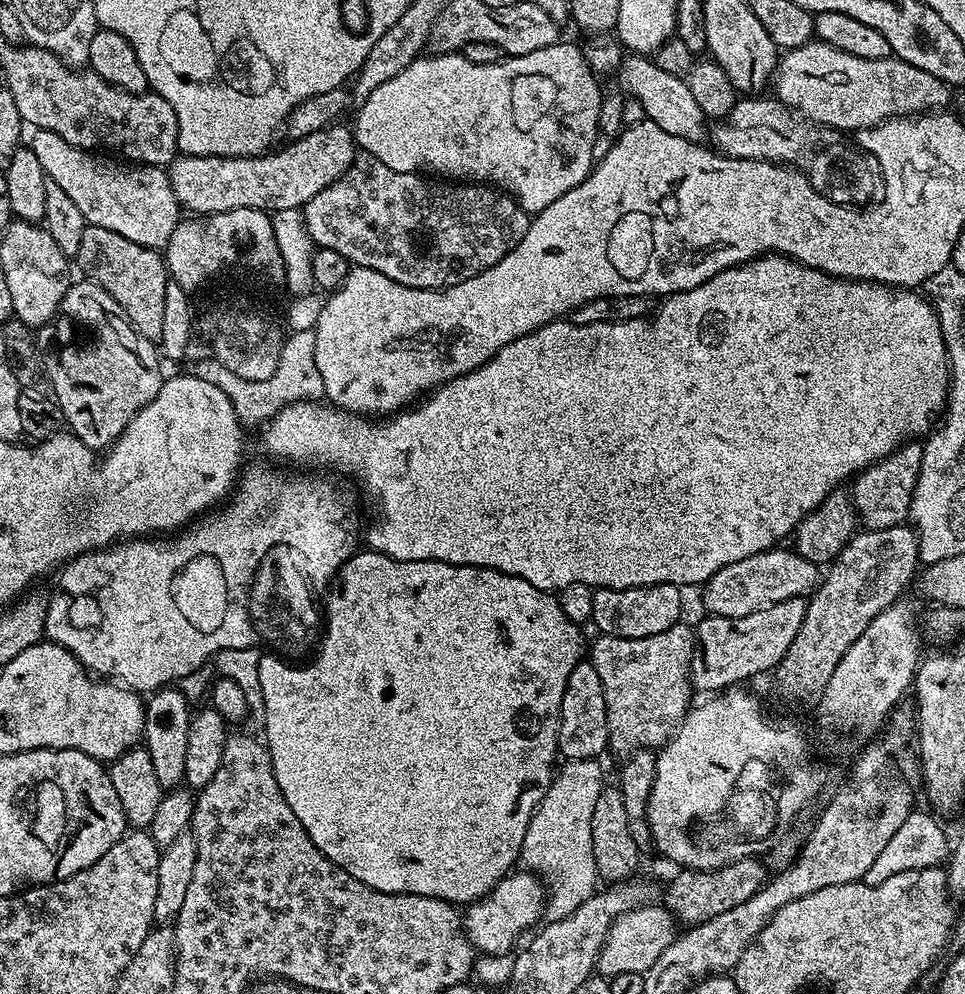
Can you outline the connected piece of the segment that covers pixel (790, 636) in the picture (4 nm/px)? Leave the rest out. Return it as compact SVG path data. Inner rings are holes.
M797 598L766 606L766 610L754 610L754 614L733 620L705 615L705 620L694 628L699 662L692 666L693 689L700 691L701 688L708 692L704 694L716 694L744 682L740 680L760 676L763 672L771 673L782 662L786 650L790 650L790 642L794 642L794 634L798 634L798 626L802 626L807 609L808 600Z

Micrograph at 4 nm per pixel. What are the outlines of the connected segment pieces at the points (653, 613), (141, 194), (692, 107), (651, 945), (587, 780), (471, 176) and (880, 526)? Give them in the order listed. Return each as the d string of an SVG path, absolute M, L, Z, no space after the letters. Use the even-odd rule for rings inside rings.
M647 584L641 588L597 588L593 591L593 614L591 623L596 623L596 632L605 636L617 636L618 638L646 638L650 634L662 634L662 630L670 630L670 626L681 623L682 616L680 611L683 610L684 604L680 601L681 589L674 584Z
M35 129L30 147L48 179L57 183L81 211L87 225L100 226L147 248L167 247L182 209L161 165L133 165L71 146L54 131Z
M644 54L625 55L618 67L619 74L619 91L627 94L631 99L642 102L647 119L653 120L655 124L662 126L662 130L666 130L678 138L686 138L693 142L705 139L706 124L704 128L704 123L706 123L706 117L702 106L698 106L694 94L690 94L690 86L685 77L675 76L668 73L667 70L660 69L655 59Z
M656 902L622 914L612 923L612 928L600 951L600 957L596 960L595 971L605 978L618 974L648 972L654 962L661 957L662 952L672 943L674 933L677 931L675 928L678 928L678 924L672 913Z
M599 759L564 760L553 775L552 785L546 790L536 813L524 828L526 838L522 838L519 863L546 885L546 916L549 921L574 914L574 910L589 900L598 888L590 818L598 803L598 794L606 786L600 763Z
M557 42L542 50L534 50L534 54L502 58L496 64L475 64L462 54L421 55L400 74L378 86L359 105L360 113L356 116L356 124L354 123L354 135L359 151L378 158L378 162L390 166L390 170L395 172L417 174L425 172L436 178L447 178L452 182L483 182L485 185L503 190L522 206L524 212L535 214L546 210L546 206L550 206L550 202L558 202L558 198L562 198L562 194L566 194L587 178L594 167L592 147L596 144L596 138L598 139L597 124L602 91L600 92L599 86L596 85L597 73L589 66L579 47L575 48L572 44L564 43Z
M904 442L891 456L870 465L851 481L850 495L856 507L856 519L865 529L886 530L890 526L905 523L910 516L910 502L914 486L918 482L918 470L922 470L924 445L920 442Z

